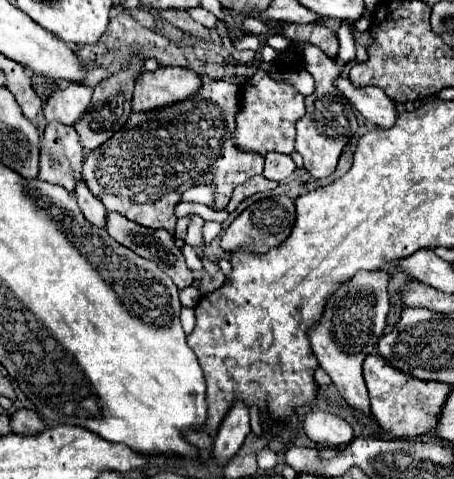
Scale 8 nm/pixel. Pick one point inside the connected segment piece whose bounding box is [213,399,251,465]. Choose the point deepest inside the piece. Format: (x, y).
(234, 428)

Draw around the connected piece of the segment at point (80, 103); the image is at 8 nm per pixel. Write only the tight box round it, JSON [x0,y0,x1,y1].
[43,83,93,125]

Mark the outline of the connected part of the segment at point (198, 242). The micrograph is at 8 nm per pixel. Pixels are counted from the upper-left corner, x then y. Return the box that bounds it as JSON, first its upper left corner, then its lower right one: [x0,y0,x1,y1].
[185,215,205,247]

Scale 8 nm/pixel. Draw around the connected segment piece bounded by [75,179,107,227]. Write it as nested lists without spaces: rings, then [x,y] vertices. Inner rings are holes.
[[[79,179],[77,187],[75,187],[75,199],[79,203],[79,209],[83,211],[83,215],[97,227],[105,227],[105,205],[89,191],[89,187],[85,187],[85,181]]]

